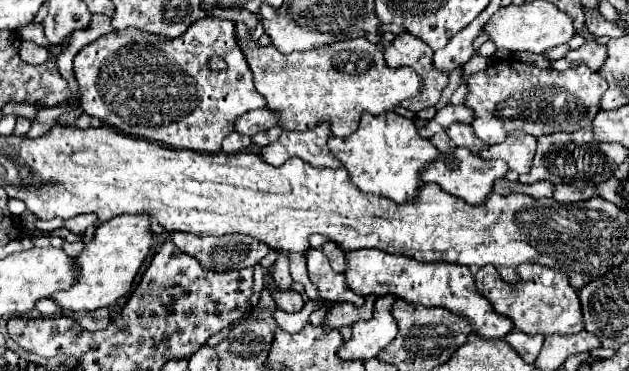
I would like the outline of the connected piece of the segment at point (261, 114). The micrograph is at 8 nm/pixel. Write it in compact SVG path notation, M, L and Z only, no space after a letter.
M255 109L251 113L245 113L243 117L239 117L239 121L235 123L235 129L241 135L257 135L261 131L267 131L271 127L275 127L279 121L279 113L273 113L271 109Z

